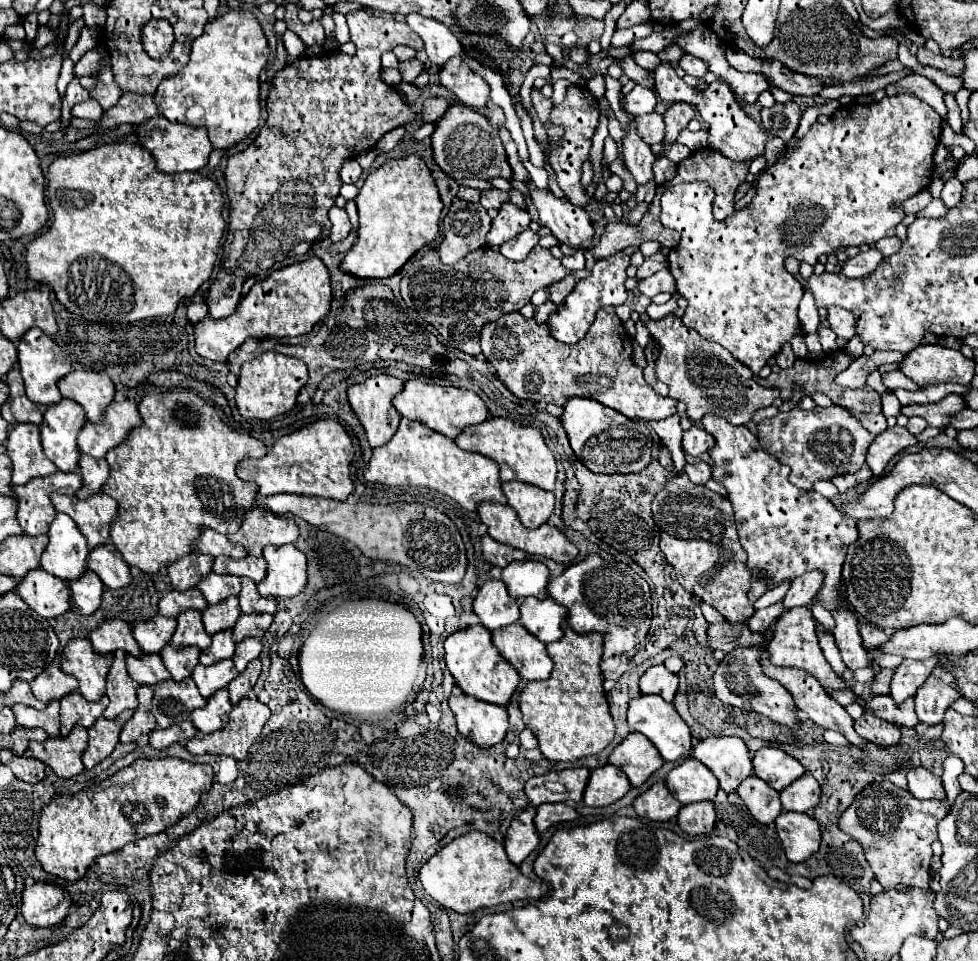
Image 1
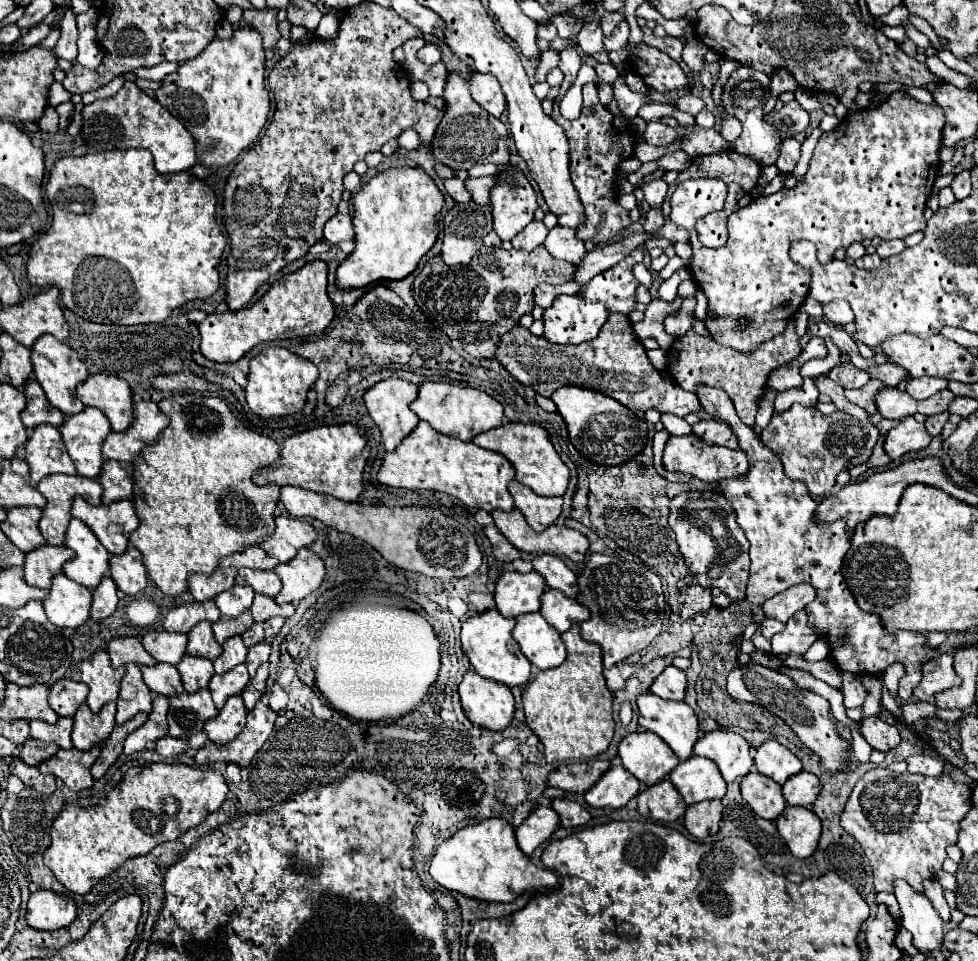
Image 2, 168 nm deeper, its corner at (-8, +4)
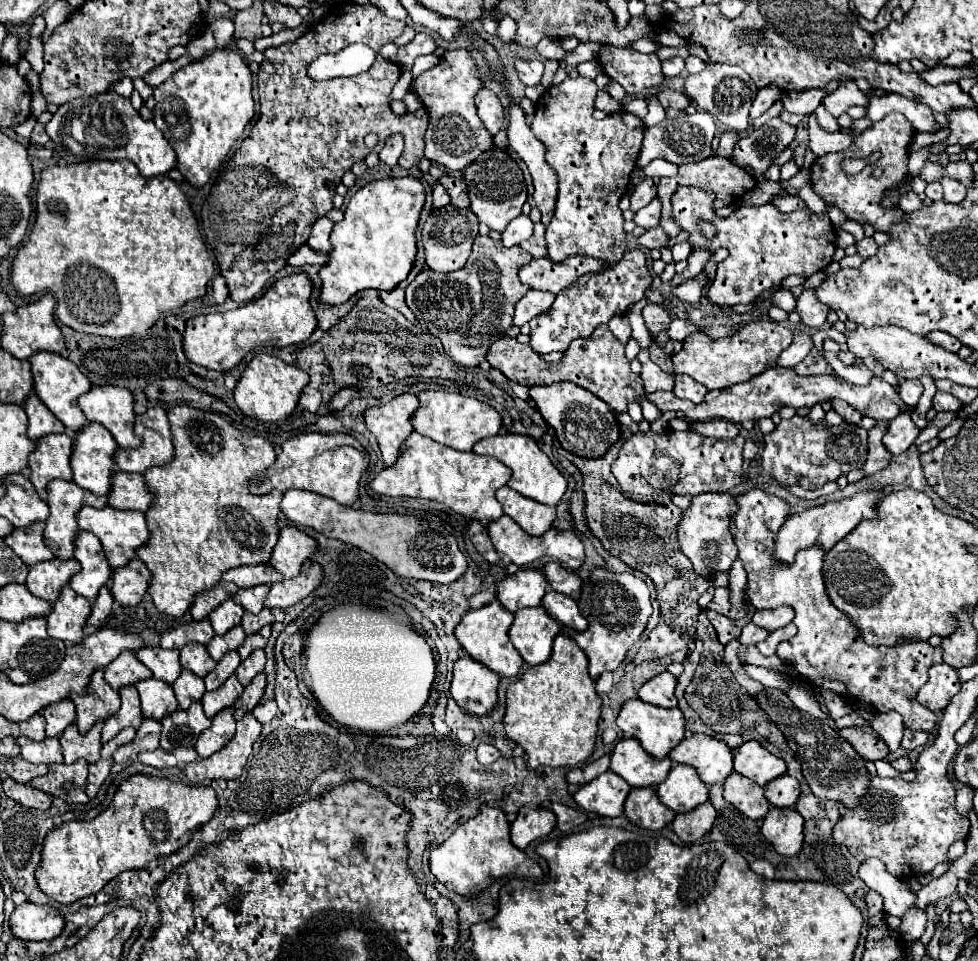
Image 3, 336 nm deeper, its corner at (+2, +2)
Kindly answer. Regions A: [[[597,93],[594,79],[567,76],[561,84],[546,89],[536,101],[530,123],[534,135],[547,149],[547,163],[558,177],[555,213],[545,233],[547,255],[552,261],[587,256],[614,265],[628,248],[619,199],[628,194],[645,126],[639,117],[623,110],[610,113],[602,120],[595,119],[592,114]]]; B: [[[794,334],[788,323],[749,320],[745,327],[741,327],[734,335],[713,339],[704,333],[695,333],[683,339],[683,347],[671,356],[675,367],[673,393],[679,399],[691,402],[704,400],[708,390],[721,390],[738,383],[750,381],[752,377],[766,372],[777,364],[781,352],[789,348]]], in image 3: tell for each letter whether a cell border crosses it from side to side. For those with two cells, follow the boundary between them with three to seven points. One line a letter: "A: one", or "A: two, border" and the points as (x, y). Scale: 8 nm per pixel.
A: one
B: two, border (675, 376), (683, 374), (691, 376), (707, 390)

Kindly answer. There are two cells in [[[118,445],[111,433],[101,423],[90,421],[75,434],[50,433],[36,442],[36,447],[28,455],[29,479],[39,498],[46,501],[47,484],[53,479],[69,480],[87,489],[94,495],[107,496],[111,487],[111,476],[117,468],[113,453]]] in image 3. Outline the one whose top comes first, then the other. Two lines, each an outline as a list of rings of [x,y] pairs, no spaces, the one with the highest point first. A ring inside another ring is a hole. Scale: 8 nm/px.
[[[90,421],[79,428],[73,434],[73,450],[70,456],[73,482],[94,495],[107,496],[111,487],[111,476],[117,470],[113,459],[117,448],[114,437],[101,423]]]
[[[66,431],[64,433],[50,433],[41,437],[40,441],[36,442],[36,447],[32,449],[28,455],[28,467],[31,471],[29,479],[32,483],[32,488],[35,489],[39,498],[46,501],[47,484],[53,479],[63,479],[72,481],[72,470],[70,466],[70,456],[73,450],[73,435]]]

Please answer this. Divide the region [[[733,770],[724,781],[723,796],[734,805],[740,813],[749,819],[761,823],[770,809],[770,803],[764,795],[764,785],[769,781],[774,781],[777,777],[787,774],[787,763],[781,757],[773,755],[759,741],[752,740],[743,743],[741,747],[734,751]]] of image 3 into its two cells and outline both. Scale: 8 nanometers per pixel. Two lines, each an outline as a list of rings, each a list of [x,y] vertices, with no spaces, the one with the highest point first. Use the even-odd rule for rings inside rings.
[[[752,740],[743,743],[741,747],[734,751],[733,770],[764,787],[769,781],[774,781],[777,777],[787,774],[787,763],[781,757],[773,755],[759,741]]]
[[[737,772],[731,773],[722,784],[723,796],[728,803],[749,819],[762,822],[770,809],[770,803],[764,795],[764,787]]]

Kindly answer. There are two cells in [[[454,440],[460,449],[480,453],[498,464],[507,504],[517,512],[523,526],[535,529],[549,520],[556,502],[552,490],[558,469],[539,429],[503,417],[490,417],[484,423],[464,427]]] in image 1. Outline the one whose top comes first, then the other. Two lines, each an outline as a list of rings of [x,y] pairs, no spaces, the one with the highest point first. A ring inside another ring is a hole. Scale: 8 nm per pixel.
[[[490,417],[484,423],[464,427],[454,438],[455,444],[464,451],[480,453],[498,464],[501,482],[521,481],[552,491],[558,473],[555,457],[547,447],[539,429],[525,426],[503,417]]]
[[[521,481],[502,482],[507,504],[517,512],[519,521],[527,529],[546,523],[553,513],[555,497],[552,491]]]

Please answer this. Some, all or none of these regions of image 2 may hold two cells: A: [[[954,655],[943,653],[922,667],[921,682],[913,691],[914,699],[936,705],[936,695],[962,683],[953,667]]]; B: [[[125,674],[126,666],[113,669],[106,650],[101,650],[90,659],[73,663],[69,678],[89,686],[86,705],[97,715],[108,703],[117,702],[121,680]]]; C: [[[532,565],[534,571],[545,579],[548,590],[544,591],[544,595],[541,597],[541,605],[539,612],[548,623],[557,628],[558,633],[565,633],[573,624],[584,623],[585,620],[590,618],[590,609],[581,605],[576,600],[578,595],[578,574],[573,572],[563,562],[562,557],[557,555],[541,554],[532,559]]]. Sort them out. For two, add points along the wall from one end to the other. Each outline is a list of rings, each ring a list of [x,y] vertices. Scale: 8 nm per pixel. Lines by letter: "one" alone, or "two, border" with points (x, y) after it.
A: one
B: one
C: two, border (548, 588), (558, 589), (568, 596), (575, 598)

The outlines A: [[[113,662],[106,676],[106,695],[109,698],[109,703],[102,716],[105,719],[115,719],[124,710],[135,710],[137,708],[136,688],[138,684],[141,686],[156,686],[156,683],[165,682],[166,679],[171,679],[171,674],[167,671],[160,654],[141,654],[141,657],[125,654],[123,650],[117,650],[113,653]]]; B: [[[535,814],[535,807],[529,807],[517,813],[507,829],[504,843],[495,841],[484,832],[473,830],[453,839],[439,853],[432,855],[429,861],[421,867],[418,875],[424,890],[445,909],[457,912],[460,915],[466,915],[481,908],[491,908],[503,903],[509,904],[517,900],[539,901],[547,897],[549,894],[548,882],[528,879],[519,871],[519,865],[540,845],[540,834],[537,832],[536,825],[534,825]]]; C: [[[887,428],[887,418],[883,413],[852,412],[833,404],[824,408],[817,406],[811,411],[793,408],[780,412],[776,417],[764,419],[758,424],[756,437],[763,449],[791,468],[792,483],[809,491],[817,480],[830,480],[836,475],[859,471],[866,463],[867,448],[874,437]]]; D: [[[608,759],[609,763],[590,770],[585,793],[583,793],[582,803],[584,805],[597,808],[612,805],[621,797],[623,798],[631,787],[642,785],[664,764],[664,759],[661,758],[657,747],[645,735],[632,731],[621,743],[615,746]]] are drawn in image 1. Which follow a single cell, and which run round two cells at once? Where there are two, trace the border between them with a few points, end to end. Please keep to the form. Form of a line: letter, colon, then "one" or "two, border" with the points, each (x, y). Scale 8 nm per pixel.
A: two, border (126, 654), (126, 671), (138, 683)
B: two, border (504, 843), (503, 847), (506, 856), (518, 866)
C: two, border (854, 412), (862, 426), (873, 438)
D: two, border (609, 763), (618, 766), (632, 786)

